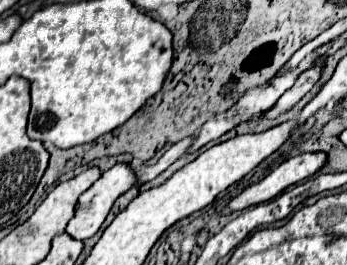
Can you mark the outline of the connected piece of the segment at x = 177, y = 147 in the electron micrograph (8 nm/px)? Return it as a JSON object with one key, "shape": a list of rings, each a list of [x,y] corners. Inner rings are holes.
{"shape":[[[195,134],[183,138],[183,140],[177,142],[177,144],[173,144],[153,166],[149,166],[149,170],[147,170],[145,174],[139,174],[139,176],[137,176],[137,182],[147,182],[147,180],[153,180],[155,176],[159,176],[165,168],[169,168],[177,158],[181,158],[181,156],[191,148],[191,142],[193,142],[193,140],[195,140]]]}

